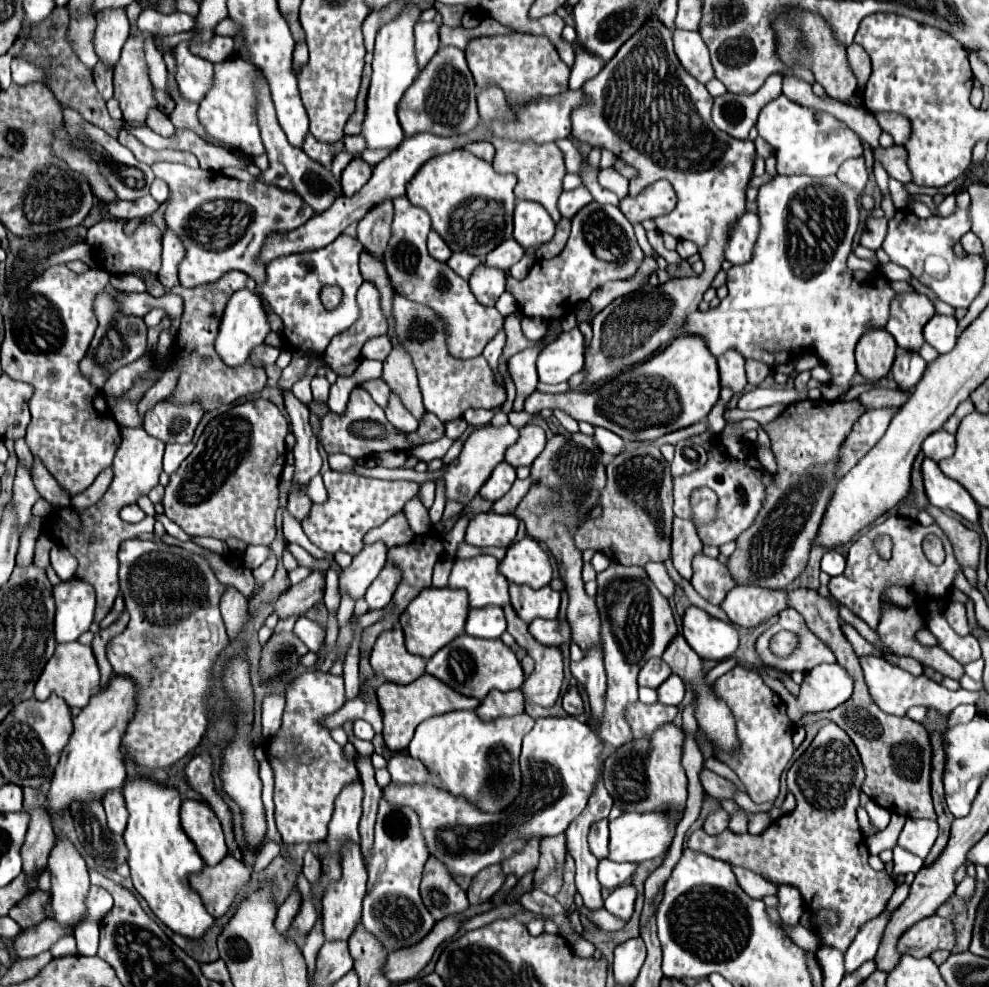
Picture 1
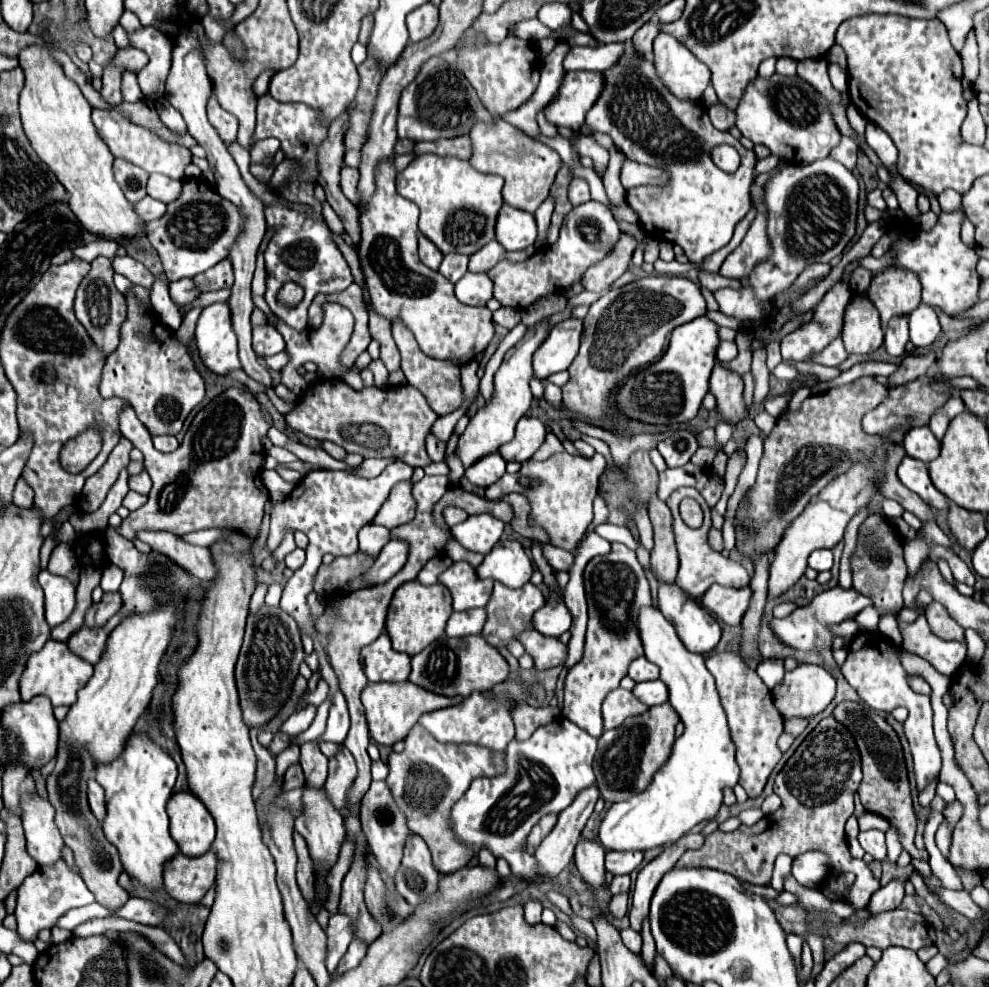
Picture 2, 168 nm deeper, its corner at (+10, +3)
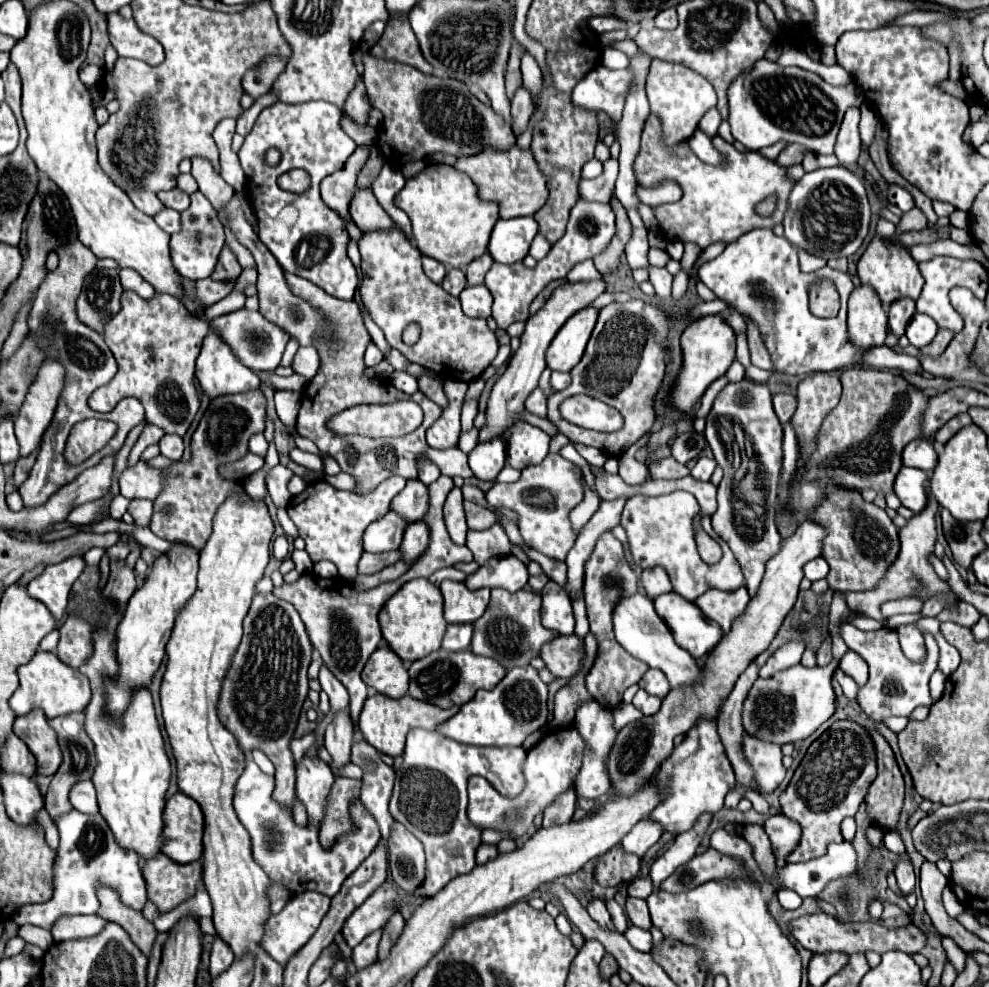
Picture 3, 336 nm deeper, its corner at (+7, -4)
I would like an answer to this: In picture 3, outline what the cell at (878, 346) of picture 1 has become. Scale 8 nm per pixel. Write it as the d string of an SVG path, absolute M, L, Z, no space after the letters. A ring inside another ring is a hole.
M860 284L848 298L848 332L856 346L882 346L886 340L888 318L874 288Z

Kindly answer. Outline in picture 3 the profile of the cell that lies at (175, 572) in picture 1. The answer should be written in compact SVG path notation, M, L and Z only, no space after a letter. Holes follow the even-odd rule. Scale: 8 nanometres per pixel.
M70 614L68 620L60 626L60 642L56 648L56 656L64 664L78 668L92 654L92 630L94 628L80 616Z

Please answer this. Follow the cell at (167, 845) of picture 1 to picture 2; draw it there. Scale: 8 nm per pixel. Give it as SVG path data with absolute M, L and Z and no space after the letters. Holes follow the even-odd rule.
M141 733L127 739L127 749L119 755L115 765L99 765L99 769L95 769L95 779L105 789L107 801L103 831L119 849L123 869L147 891L165 893L163 869L179 853L177 843L169 835L169 817L165 811L177 779L175 761L155 741Z

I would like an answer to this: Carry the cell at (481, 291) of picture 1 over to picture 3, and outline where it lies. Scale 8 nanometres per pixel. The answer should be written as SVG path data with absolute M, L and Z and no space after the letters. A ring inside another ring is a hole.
M468 286L460 294L462 312L470 318L488 318L491 316L493 297L490 290L482 286Z

